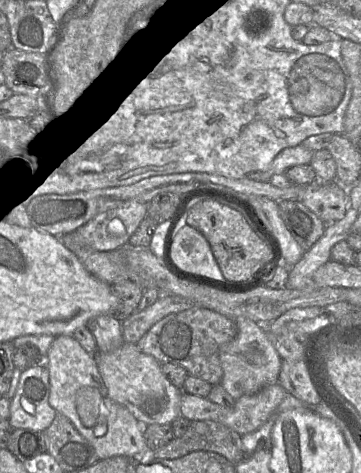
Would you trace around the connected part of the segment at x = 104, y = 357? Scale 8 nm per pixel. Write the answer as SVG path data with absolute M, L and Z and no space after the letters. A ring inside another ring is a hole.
M124 342L118 349L94 355L98 370L107 387L108 397L128 409L143 425L172 424L181 416L183 390L175 387L165 376L161 363L140 351L136 344Z

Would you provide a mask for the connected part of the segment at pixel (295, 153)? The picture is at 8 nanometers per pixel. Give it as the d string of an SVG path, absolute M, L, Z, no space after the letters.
M302 144L296 147L286 148L276 156L270 164L269 169L254 172L245 178L259 182L270 182L274 175L284 174L292 167L310 165L313 154L313 151L305 148Z

